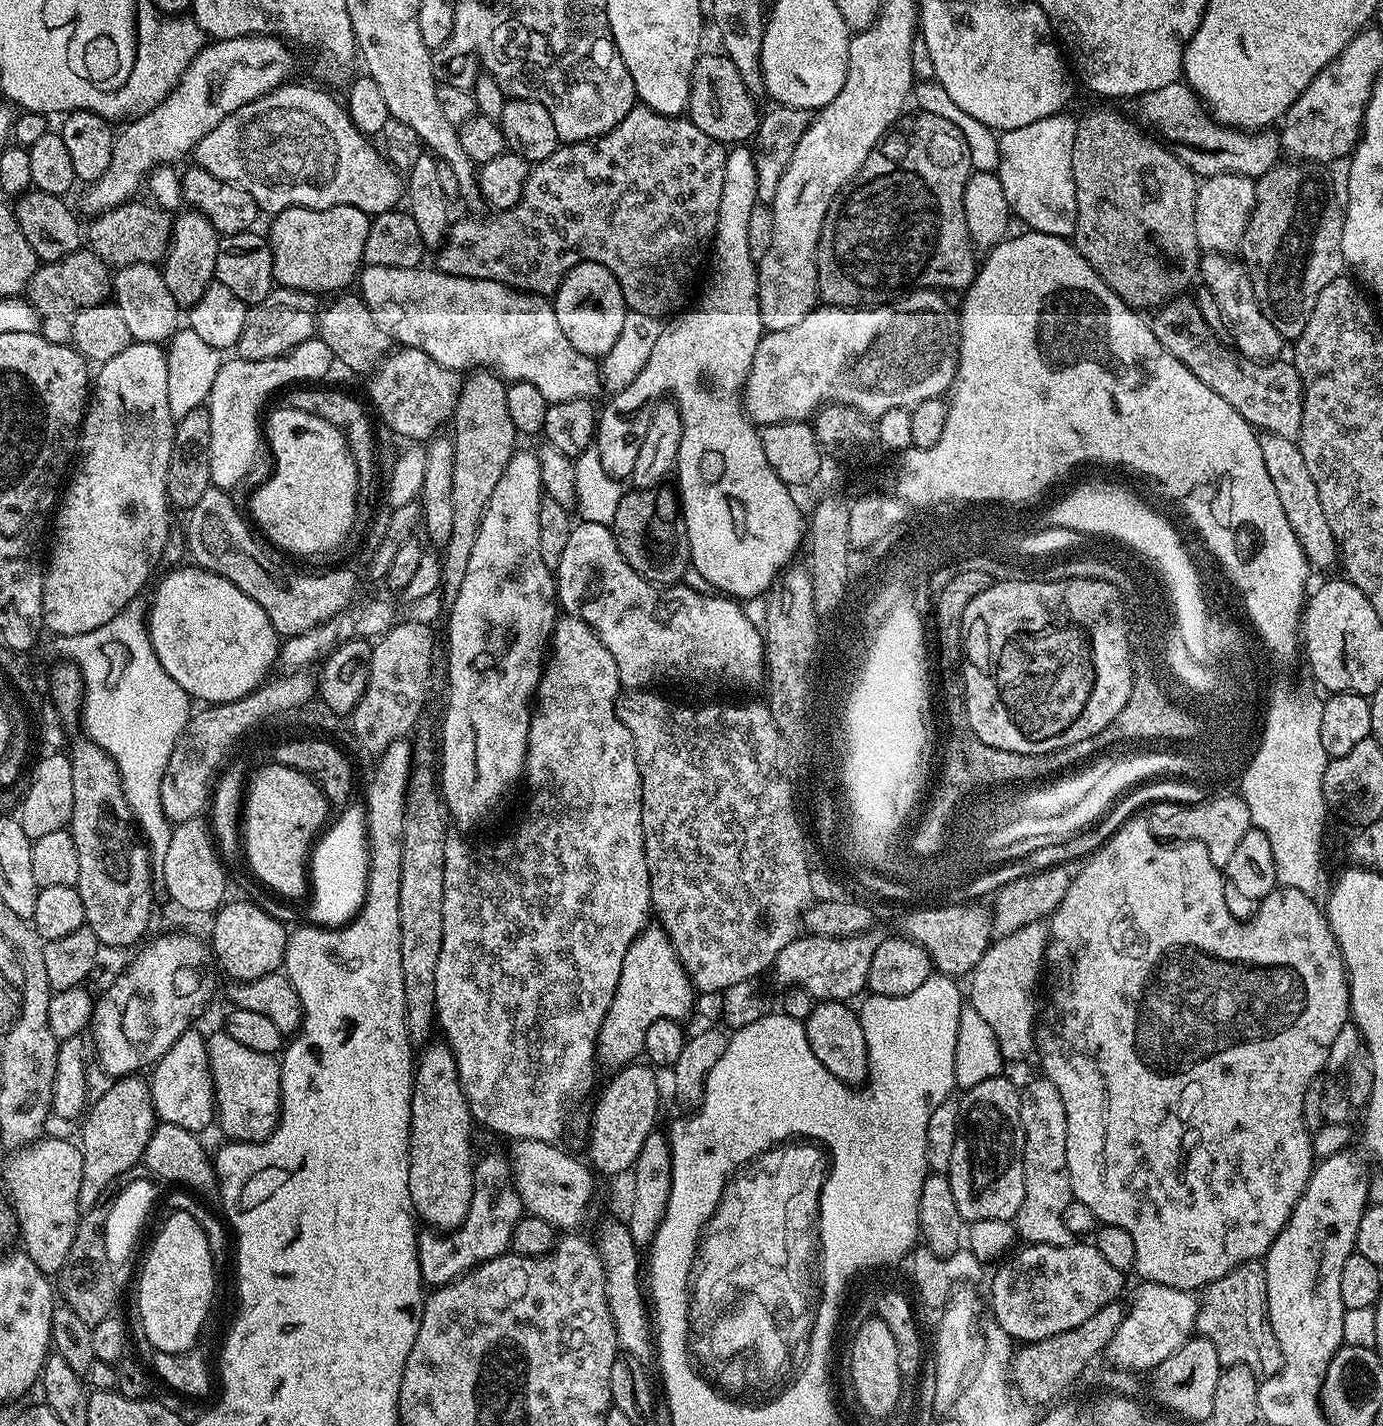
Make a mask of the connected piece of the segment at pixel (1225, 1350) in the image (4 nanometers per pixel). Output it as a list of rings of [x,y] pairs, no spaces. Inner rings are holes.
[[[1245,1260],[1235,1270],[1228,1272],[1214,1283],[1203,1289],[1202,1299],[1198,1304],[1195,1331],[1214,1342],[1214,1350],[1218,1350],[1221,1365],[1245,1364],[1254,1370],[1258,1378],[1276,1376],[1282,1366],[1282,1350],[1274,1338],[1274,1330],[1268,1321],[1268,1295],[1266,1294],[1266,1274],[1260,1260]]]

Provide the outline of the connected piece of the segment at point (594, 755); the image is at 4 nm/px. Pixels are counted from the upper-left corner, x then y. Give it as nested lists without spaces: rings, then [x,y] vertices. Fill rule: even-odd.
[[[567,614],[561,615],[556,622],[556,631],[552,633],[550,641],[550,655],[547,657],[544,666],[544,675],[540,677],[540,684],[536,688],[534,697],[534,711],[530,730],[528,731],[528,757],[524,759],[524,766],[527,775],[532,775],[532,784],[536,787],[536,793],[532,796],[532,801],[528,804],[528,813],[520,820],[520,825],[513,830],[512,836],[504,836],[501,840],[496,840],[493,844],[467,844],[460,834],[449,835],[446,842],[446,866],[444,867],[444,897],[442,898],[442,954],[438,954],[438,974],[434,974],[434,994],[436,995],[436,1018],[438,1028],[444,1031],[443,1039],[451,1048],[458,1074],[460,1075],[460,1085],[464,1087],[464,1093],[468,1099],[469,1106],[472,1107],[472,1114],[477,1125],[485,1124],[492,1132],[497,1132],[500,1136],[509,1136],[509,1141],[518,1140],[547,1140],[549,1142],[559,1141],[559,1136],[564,1132],[564,1115],[568,1112],[568,1103],[579,1094],[583,1088],[588,1088],[592,1084],[592,1075],[596,1072],[598,1065],[598,1041],[600,1039],[600,1027],[602,1026],[606,1014],[610,1010],[610,1004],[614,994],[618,990],[618,978],[622,974],[622,962],[626,958],[626,950],[636,940],[636,935],[644,931],[649,923],[648,916],[652,912],[652,891],[650,890],[650,874],[648,873],[648,863],[646,862],[646,846],[644,845],[644,831],[642,830],[642,784],[640,777],[640,762],[636,757],[636,747],[634,738],[630,730],[616,716],[616,699],[620,697],[622,685],[618,666],[614,662],[614,654],[602,646],[602,638],[586,622],[582,622],[576,616]]]

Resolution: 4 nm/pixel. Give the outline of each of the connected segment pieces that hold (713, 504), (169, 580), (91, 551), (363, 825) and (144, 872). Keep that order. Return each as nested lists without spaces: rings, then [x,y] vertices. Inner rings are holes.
[[[732,146],[727,153],[726,178],[722,178],[722,206],[718,206],[714,241],[716,269],[712,272],[712,281],[696,308],[689,307],[673,315],[667,321],[669,324],[661,327],[658,343],[650,353],[650,362],[646,362],[642,374],[634,378],[631,388],[638,394],[650,394],[653,398],[671,398],[684,423],[674,472],[677,477],[680,475],[683,535],[688,541],[691,567],[704,579],[705,585],[713,584],[717,593],[747,602],[763,597],[776,583],[782,570],[796,560],[806,540],[806,516],[800,513],[795,498],[788,493],[791,492],[789,485],[783,484],[778,474],[770,470],[760,445],[757,425],[749,420],[742,403],[744,384],[748,381],[760,337],[766,331],[756,297],[758,262],[750,258],[750,246],[746,243],[750,210],[754,210],[758,203],[758,170],[754,170],[751,147]]]
[[[199,566],[187,567],[174,569],[157,586],[152,596],[152,608],[150,604],[146,616],[148,636],[166,674],[170,674],[170,678],[174,678],[174,682],[178,682],[178,686],[182,686],[193,701],[204,700],[200,702],[208,706],[233,704],[255,692],[269,679],[268,671],[277,667],[280,658],[282,638],[274,626],[270,626],[266,610],[262,610],[254,598],[246,598],[234,582],[213,572],[205,572]]]
[[[132,343],[129,348],[122,350],[110,358],[110,362],[99,365],[94,376],[94,395],[84,413],[84,426],[78,441],[78,459],[74,471],[59,497],[54,509],[54,528],[56,524],[56,541],[52,544],[52,553],[47,553],[44,569],[44,589],[42,590],[42,610],[44,611],[44,628],[52,631],[57,638],[86,634],[90,630],[98,630],[98,626],[106,626],[110,618],[114,618],[127,604],[133,603],[136,596],[144,588],[144,583],[152,576],[160,556],[165,555],[170,539],[168,533],[168,512],[170,505],[166,494],[166,470],[170,466],[170,450],[176,433],[176,421],[170,414],[170,398],[168,397],[168,357],[165,349],[159,344]]]
[[[357,802],[347,805],[331,826],[320,834],[309,861],[309,923],[315,927],[339,928],[355,919],[368,892],[371,849],[368,842],[367,807]]]
[[[80,738],[70,751],[70,759],[74,770],[74,810],[70,831],[74,846],[78,846],[78,882],[74,887],[82,898],[84,923],[94,930],[105,949],[139,945],[145,939],[144,931],[152,920],[152,857],[133,821],[122,790],[120,771],[112,761],[112,755],[99,748],[93,740]]]

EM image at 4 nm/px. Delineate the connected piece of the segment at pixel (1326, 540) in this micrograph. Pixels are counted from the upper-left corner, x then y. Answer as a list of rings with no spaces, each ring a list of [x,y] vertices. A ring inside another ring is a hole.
[[[1260,432],[1259,437],[1262,462],[1266,462],[1266,470],[1270,473],[1270,482],[1274,482],[1278,502],[1282,502],[1282,510],[1286,510],[1286,522],[1290,522],[1309,565],[1313,569],[1328,568],[1332,563],[1335,565],[1338,560],[1336,539],[1330,530],[1330,522],[1326,522],[1326,514],[1322,514],[1322,502],[1318,502],[1318,486],[1314,486],[1314,478],[1310,478],[1310,469],[1302,459],[1299,443],[1273,432]]]

